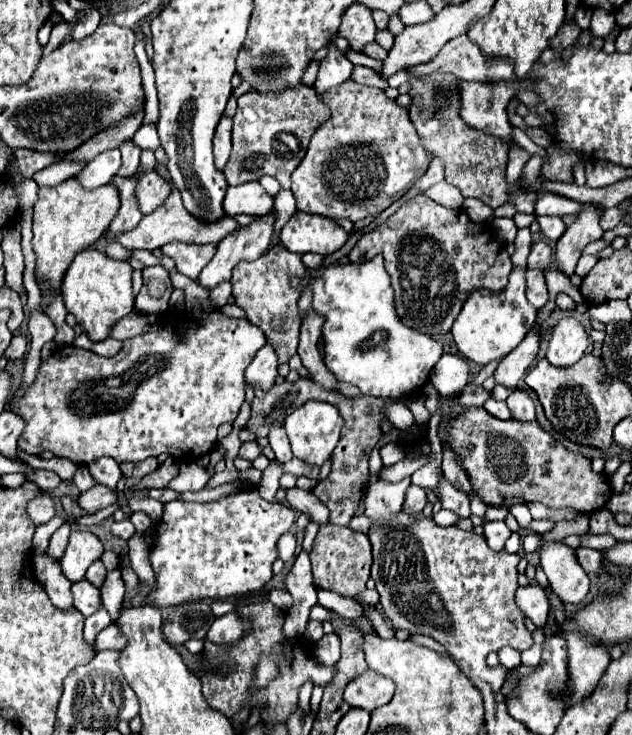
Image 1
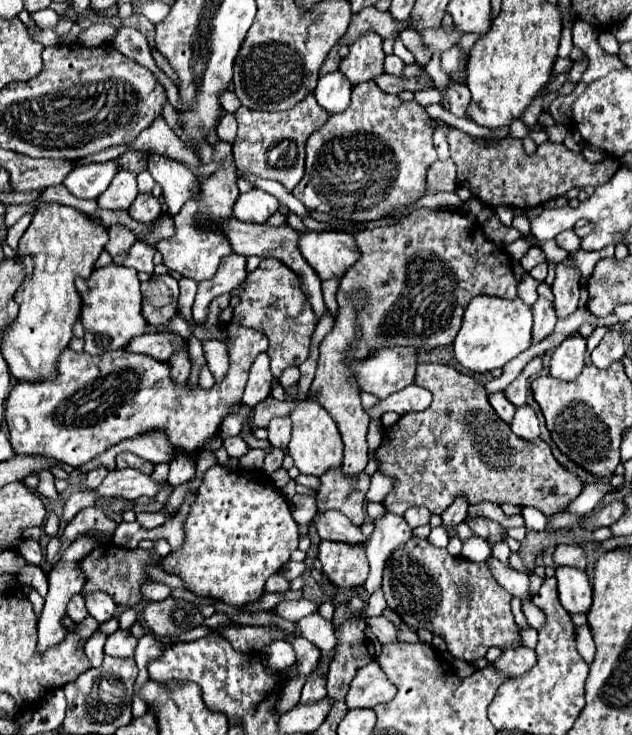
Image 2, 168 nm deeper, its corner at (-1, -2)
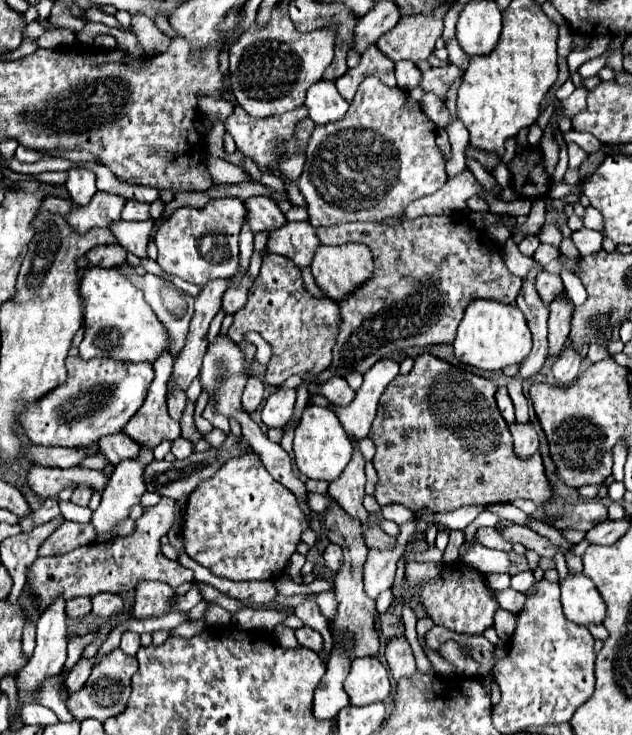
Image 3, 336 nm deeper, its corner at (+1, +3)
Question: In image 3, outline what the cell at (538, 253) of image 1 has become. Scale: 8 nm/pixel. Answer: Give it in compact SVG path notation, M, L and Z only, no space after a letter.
M526 236L526 238L518 244L518 248L520 248L520 252L522 252L524 256L532 256L538 246L540 246L538 236Z

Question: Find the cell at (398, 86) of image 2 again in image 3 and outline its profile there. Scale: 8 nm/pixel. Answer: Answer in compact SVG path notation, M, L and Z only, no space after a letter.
M448 64L448 66L442 66L442 68L430 68L430 70L422 72L420 88L424 92L434 92L442 98L442 96L446 96L452 82L458 80L458 76L462 76L462 70L456 70L454 64Z

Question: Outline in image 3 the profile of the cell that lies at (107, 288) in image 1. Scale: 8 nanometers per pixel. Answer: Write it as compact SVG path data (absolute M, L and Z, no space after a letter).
M94 266L82 276L84 296L84 340L80 344L80 358L90 360L96 356L110 356L130 362L154 362L168 350L168 334L148 302L142 290L138 290L118 268Z

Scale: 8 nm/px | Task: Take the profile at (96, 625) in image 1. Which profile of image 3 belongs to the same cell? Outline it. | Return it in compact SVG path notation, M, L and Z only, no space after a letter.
M80 658L78 664L72 666L72 670L66 678L68 692L76 692L76 690L80 690L80 686L84 686L84 682L88 680L88 676L92 672L92 666L94 666L94 658Z

